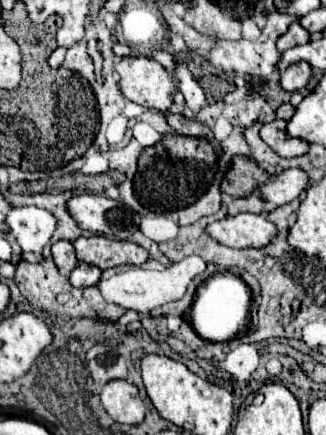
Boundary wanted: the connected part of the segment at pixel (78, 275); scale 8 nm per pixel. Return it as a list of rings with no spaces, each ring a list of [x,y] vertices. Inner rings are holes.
[[[80,262],[70,274],[70,282],[76,288],[96,286],[100,282],[100,278],[102,278],[102,270],[98,266],[92,266],[92,264],[86,264],[86,262]]]

